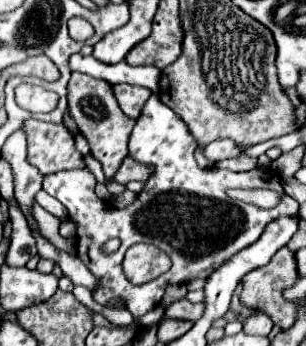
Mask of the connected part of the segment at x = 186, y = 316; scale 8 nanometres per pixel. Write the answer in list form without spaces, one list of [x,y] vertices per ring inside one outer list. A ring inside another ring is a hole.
[[[179,300],[179,302],[173,302],[169,308],[165,308],[165,318],[179,318],[179,320],[199,320],[203,312],[203,304],[191,304],[189,300]]]

